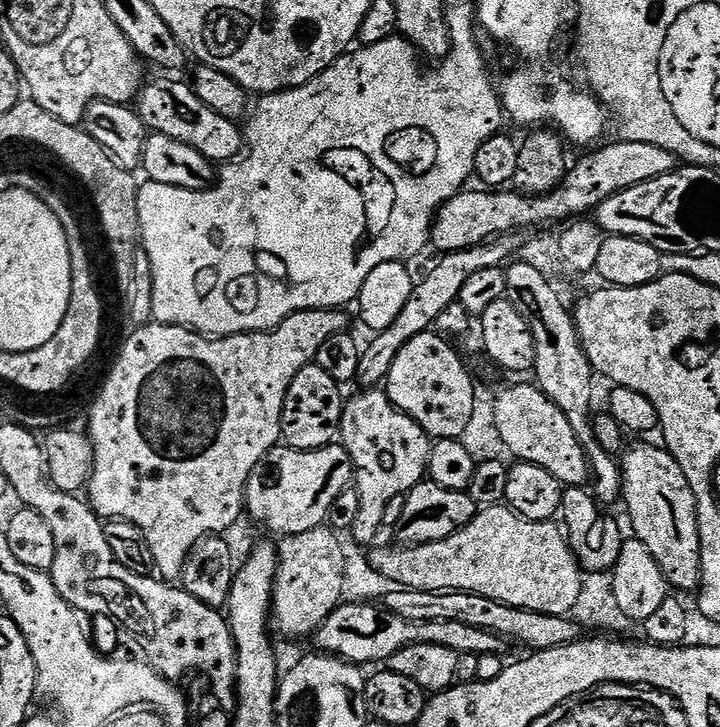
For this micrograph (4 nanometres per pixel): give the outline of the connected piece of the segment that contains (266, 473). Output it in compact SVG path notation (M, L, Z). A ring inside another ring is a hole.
M333 442L327 448L315 448L309 452L299 452L297 448L289 448L287 446L277 446L265 456L264 461L260 463L260 467L256 468L250 474L248 479L248 488L244 491L244 499L246 501L247 515L252 515L260 524L268 524L268 528L272 532L277 532L277 537L293 536L294 534L306 534L306 530L314 530L321 527L327 521L330 510L334 506L334 498L338 498L338 494L342 494L342 490L346 490L352 483L352 468L354 472L354 462L350 458L350 454L339 443Z

